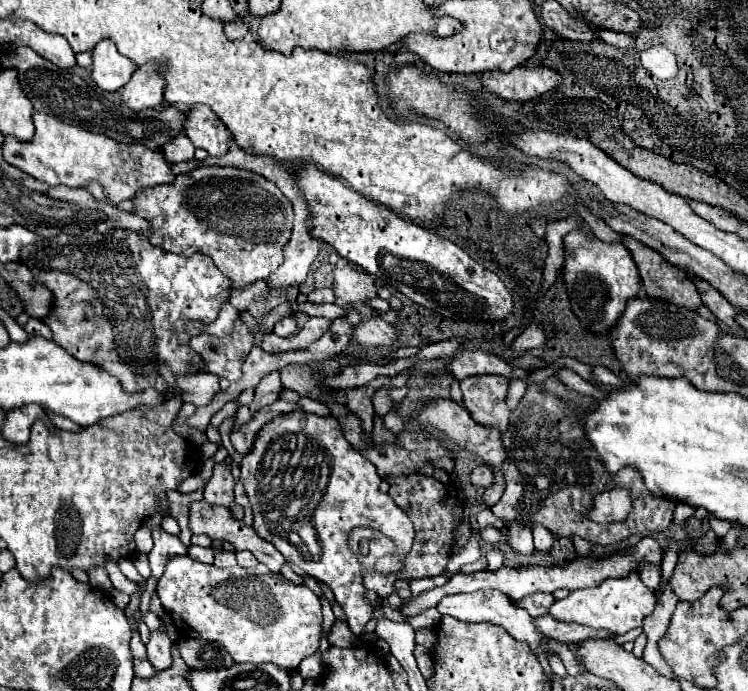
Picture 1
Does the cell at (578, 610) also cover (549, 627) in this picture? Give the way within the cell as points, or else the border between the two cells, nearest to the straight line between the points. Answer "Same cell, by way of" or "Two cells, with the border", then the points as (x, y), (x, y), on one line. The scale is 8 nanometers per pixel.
Two cells, with the border (549, 614), (558, 621), (585, 625), (594, 629), (605, 629), (607, 632), (615, 633), (617, 636)

